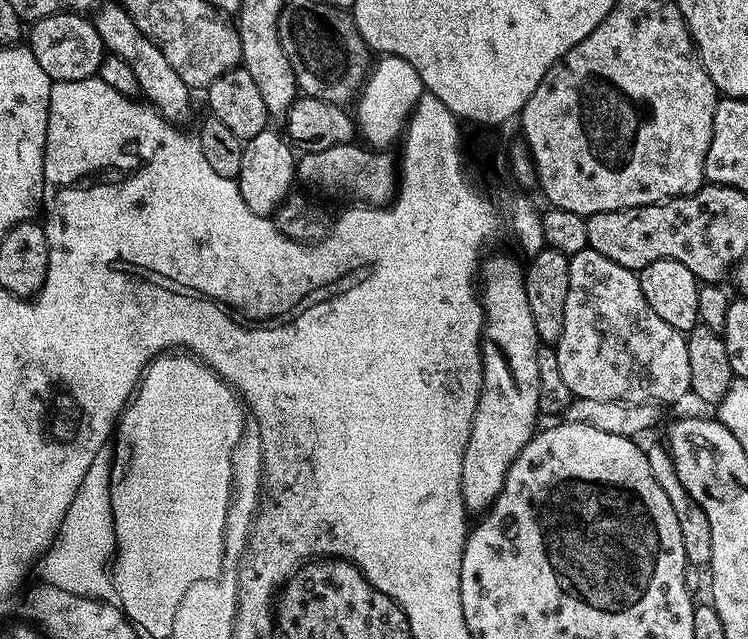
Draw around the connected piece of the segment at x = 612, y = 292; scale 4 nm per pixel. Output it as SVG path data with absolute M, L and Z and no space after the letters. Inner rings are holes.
M590 247L583 248L578 254L574 254L568 261L570 266L570 290L566 294L566 322L562 330L562 338L554 346L558 358L558 370L562 370L562 379L566 386L570 386L575 398L594 398L594 402L626 402L627 404L676 404L685 395L689 395L690 365L687 353L687 342L685 333L674 330L670 322L662 322L654 310L650 310L650 302L646 302L646 294L642 294L639 275L633 269L626 266L618 266L618 262L610 262L610 258L602 258Z

